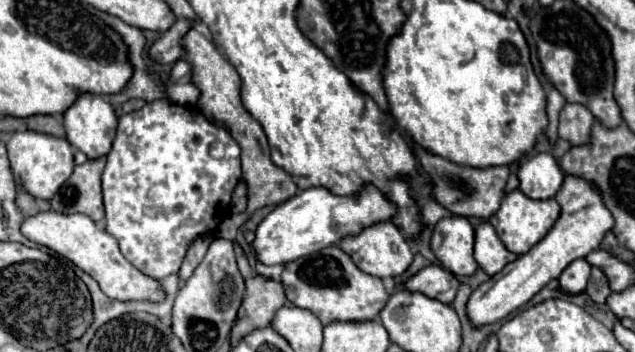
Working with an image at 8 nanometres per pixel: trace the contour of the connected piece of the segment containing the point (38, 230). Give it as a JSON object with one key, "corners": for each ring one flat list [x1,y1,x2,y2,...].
{"corners":[[40,211,38,215,24,219,22,233,30,241,36,241,40,245,50,247,52,251,60,253,62,257,72,261,76,267,86,271,92,279,96,279,96,283,100,285,104,295,108,295,114,301,122,301,122,303,128,303,128,301,160,303,160,301,166,299,166,293,164,293,160,281,154,279,154,277,148,277,140,269,136,269,120,253,118,241,108,231,104,231,100,225,96,225,90,217,84,217,82,213,62,215,62,213,54,213,54,211,48,211,48,213]]}

